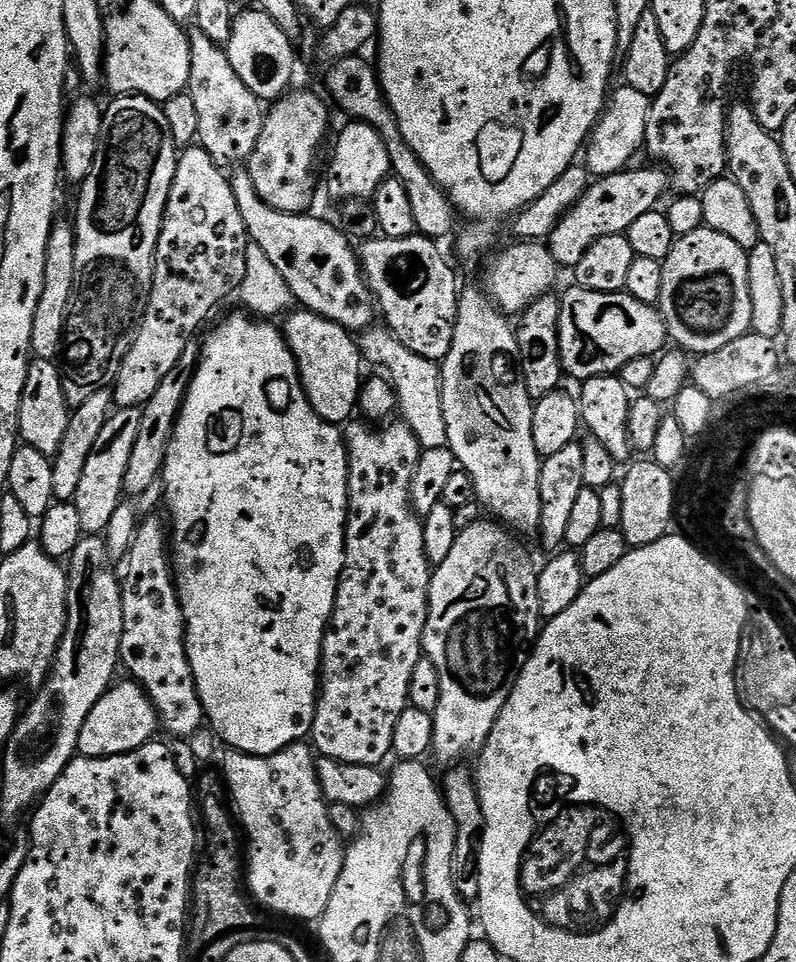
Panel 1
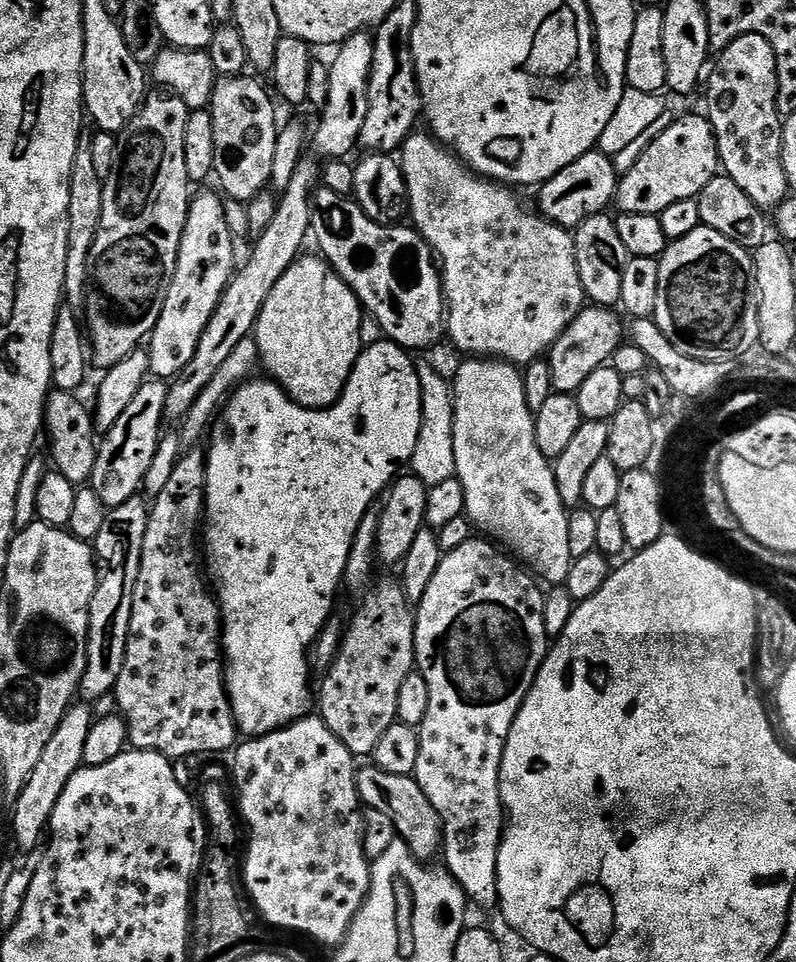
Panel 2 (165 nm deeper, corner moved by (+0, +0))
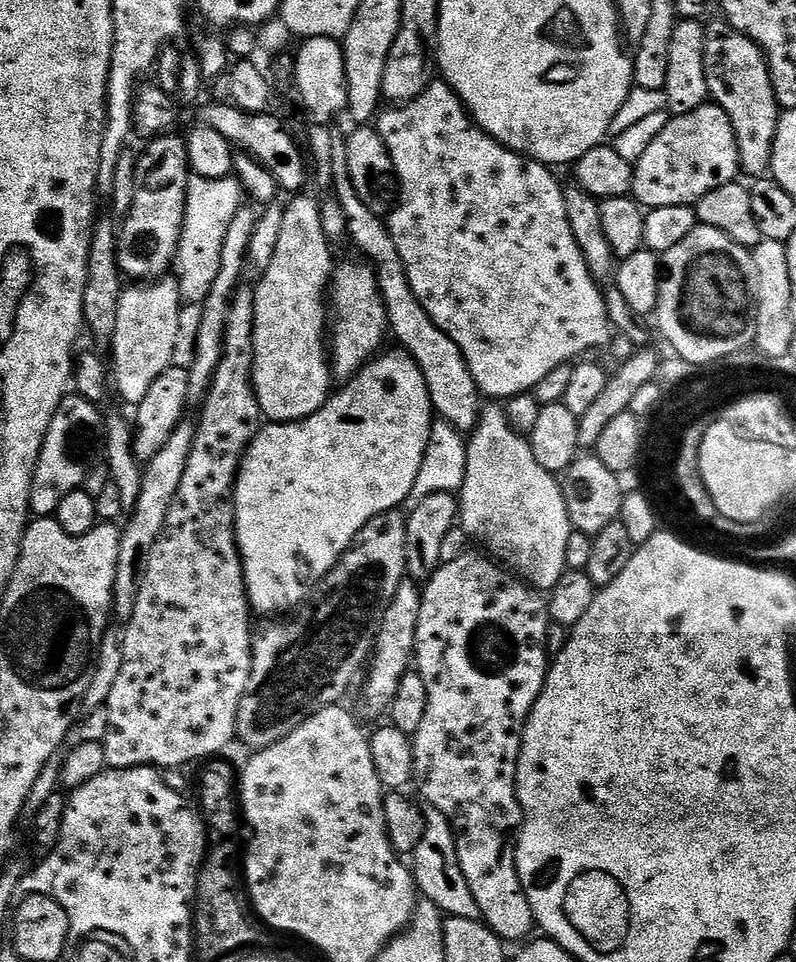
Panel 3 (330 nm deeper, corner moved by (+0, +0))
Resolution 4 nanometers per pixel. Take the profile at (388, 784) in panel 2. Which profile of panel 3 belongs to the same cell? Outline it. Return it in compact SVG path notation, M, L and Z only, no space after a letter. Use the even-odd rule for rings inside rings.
M425 807L423 813L422 842L418 844L414 853L416 864L411 865L419 895L430 901L445 917L457 916L458 918L480 920L478 902L474 902L474 894L470 894L470 886L466 883L466 874L462 874L462 862L458 862L456 835L452 833L450 822L437 808Z

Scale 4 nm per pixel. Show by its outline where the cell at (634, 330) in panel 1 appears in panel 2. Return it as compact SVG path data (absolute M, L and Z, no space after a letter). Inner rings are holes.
M585 306L566 326L566 330L560 335L550 349L547 357L548 370L552 375L552 387L560 394L574 394L594 374L594 370L607 365L612 355L620 349L620 345L626 336L625 325L621 322L617 313L611 308L599 306Z

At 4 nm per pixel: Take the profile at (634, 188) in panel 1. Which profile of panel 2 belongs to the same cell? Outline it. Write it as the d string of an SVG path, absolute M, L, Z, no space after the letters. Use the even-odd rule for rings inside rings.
M707 115L680 116L668 129L664 130L662 134L658 134L646 146L645 152L630 168L629 172L619 177L614 199L615 207L620 207L621 213L633 212L634 214L659 216L662 210L666 210L666 206L674 206L674 202L697 199L701 190L717 176L719 168L720 156L716 152L716 135Z

